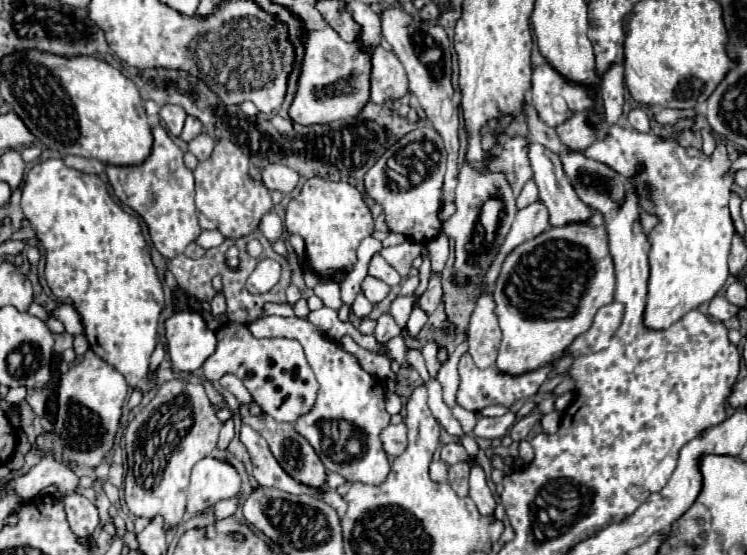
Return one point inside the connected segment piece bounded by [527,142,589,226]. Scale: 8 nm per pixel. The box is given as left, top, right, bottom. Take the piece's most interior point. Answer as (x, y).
(555, 191)

